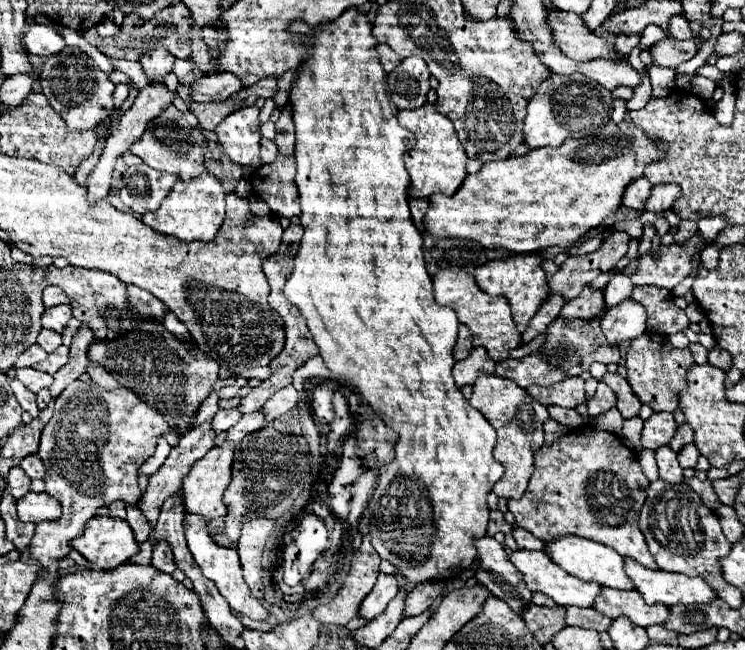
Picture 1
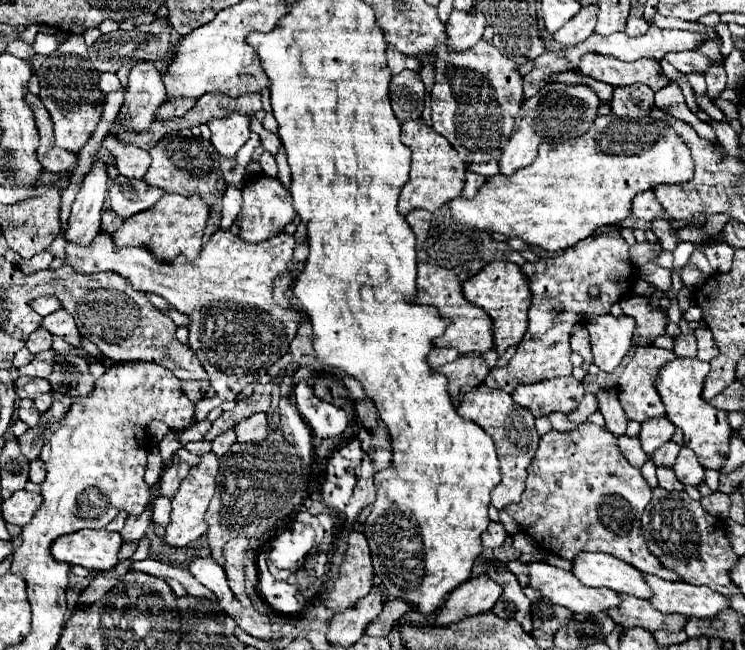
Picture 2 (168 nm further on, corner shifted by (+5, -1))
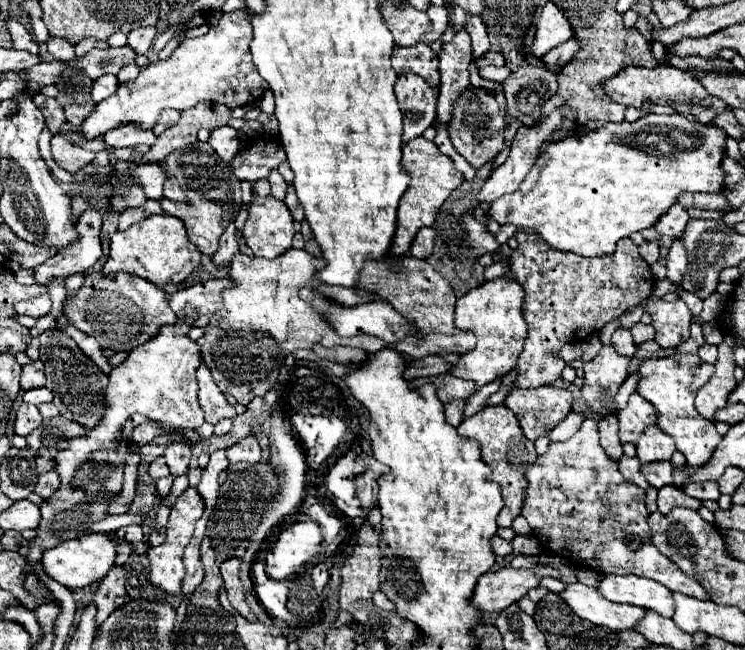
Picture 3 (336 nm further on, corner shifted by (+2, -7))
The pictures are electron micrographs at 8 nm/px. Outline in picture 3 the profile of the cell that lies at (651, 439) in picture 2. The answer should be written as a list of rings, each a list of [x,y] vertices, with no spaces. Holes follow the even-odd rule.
[[[657,426],[645,428],[641,434],[641,442],[637,442],[637,458],[641,464],[647,462],[659,462],[659,460],[671,460],[671,454],[675,452],[673,440],[665,432],[661,432]]]

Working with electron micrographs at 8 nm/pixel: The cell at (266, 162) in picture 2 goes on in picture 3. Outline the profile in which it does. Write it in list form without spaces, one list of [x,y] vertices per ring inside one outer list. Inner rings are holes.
[[[273,170],[269,176],[269,182],[271,182],[271,196],[283,202],[285,194],[287,194],[287,182],[283,180],[283,176],[277,170]]]

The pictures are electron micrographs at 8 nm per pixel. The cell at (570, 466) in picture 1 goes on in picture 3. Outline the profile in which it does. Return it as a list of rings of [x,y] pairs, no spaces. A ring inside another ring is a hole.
[[[585,420],[581,430],[565,440],[551,444],[549,450],[531,464],[527,470],[527,496],[523,504],[523,516],[533,528],[533,534],[541,540],[545,550],[571,560],[575,566],[585,566],[603,574],[635,574],[645,576],[655,582],[661,582],[671,592],[681,592],[693,598],[709,600],[705,588],[693,578],[685,576],[677,564],[673,564],[667,556],[663,556],[651,542],[651,532],[647,524],[647,510],[645,510],[645,490],[637,488],[623,480],[621,472],[617,470],[617,462],[611,460],[599,444],[597,434],[597,420]]]

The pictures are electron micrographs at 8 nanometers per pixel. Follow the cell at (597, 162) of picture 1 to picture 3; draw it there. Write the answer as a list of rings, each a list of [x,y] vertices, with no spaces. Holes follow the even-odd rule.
[[[649,114],[643,116],[635,122],[619,122],[619,124],[605,124],[585,136],[571,136],[559,142],[553,142],[547,146],[547,150],[537,158],[537,162],[533,164],[531,172],[527,174],[527,178],[521,182],[519,190],[513,194],[505,194],[501,198],[497,198],[489,210],[489,216],[493,216],[499,224],[515,224],[517,228],[531,228],[535,232],[539,232],[543,236],[543,240],[559,250],[567,250],[567,252],[575,252],[579,256],[607,256],[615,252],[615,244],[621,238],[631,236],[633,232],[641,232],[645,228],[651,228],[677,200],[681,194],[685,192],[703,192],[703,194],[721,194],[723,192],[723,180],[725,180],[725,170],[721,168],[721,162],[725,158],[727,152],[727,134],[725,130],[721,130],[719,126],[707,126],[701,124],[697,120],[687,120],[683,114]]]

